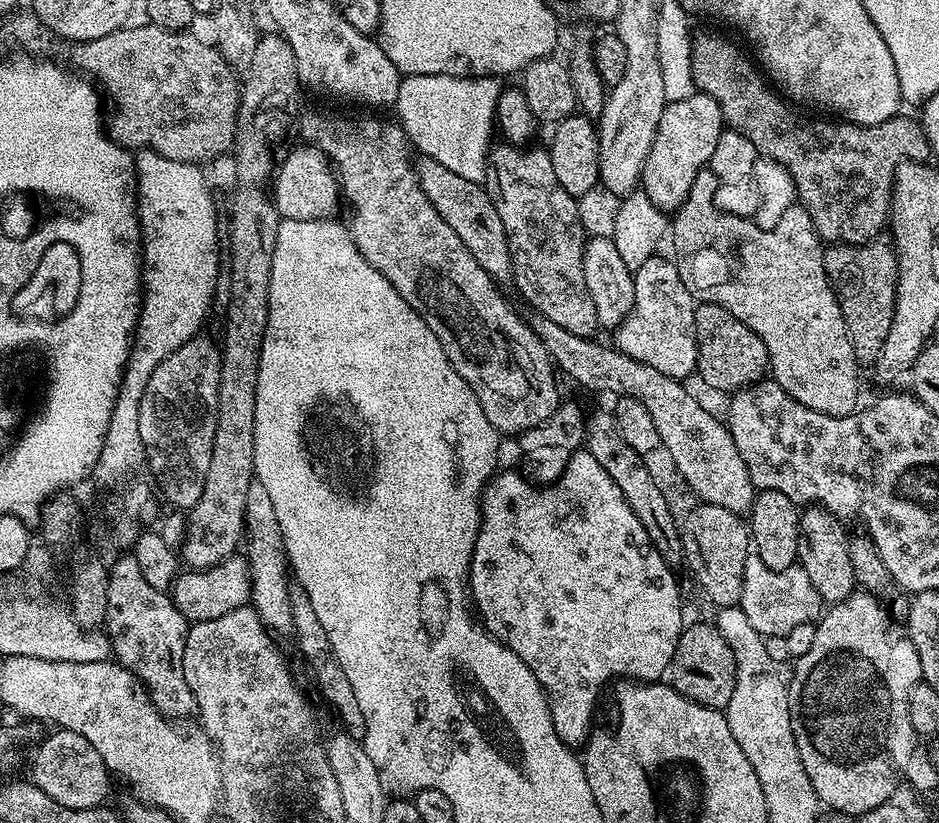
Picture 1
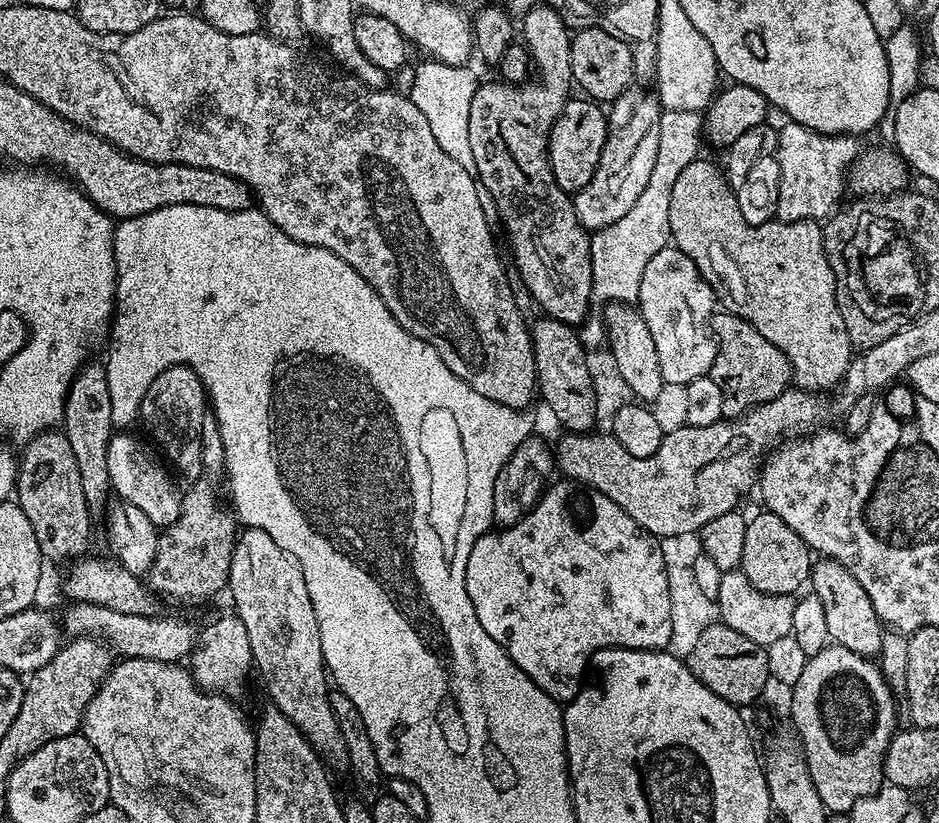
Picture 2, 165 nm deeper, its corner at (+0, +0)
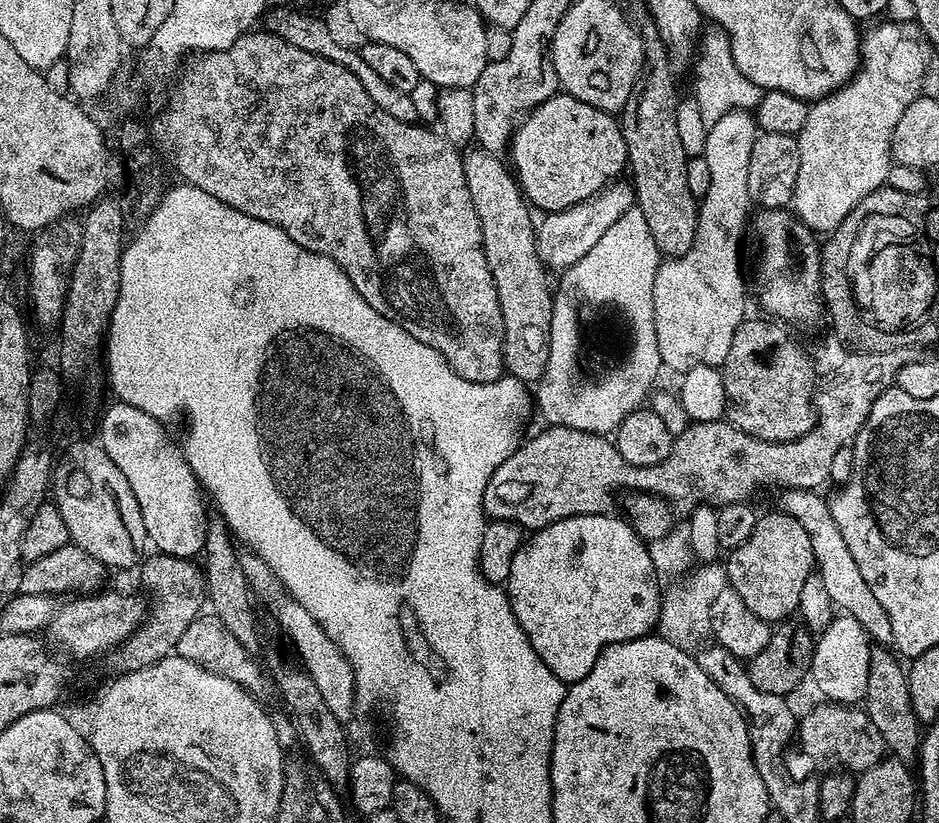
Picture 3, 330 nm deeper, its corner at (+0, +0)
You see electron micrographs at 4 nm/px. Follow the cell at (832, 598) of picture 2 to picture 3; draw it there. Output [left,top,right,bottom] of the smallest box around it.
[862,646,922,766]

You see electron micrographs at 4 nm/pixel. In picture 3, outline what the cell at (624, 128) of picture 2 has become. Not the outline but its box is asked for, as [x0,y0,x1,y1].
[536,182,634,270]

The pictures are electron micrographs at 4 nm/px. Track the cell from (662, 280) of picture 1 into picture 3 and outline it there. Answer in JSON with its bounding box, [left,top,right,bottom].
[654,110,758,374]

